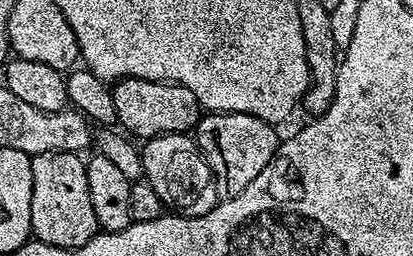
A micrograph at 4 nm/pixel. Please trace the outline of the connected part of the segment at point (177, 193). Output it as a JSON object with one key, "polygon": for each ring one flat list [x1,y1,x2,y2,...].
{"polygon":[[170,133,146,138,142,142,143,177,157,191,164,210,176,217,200,217,221,200,221,189,215,179,215,173,209,167,205,155,191,133]]}

